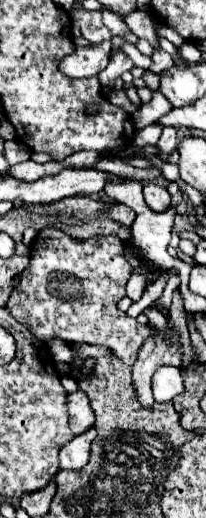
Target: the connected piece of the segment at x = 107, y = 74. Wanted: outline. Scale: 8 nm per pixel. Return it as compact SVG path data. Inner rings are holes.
M118 36L112 38L112 56L109 64L98 74L101 86L106 88L112 88L115 80L124 73L124 70L130 70L134 67L132 60L119 50L119 46L123 44L124 40Z

